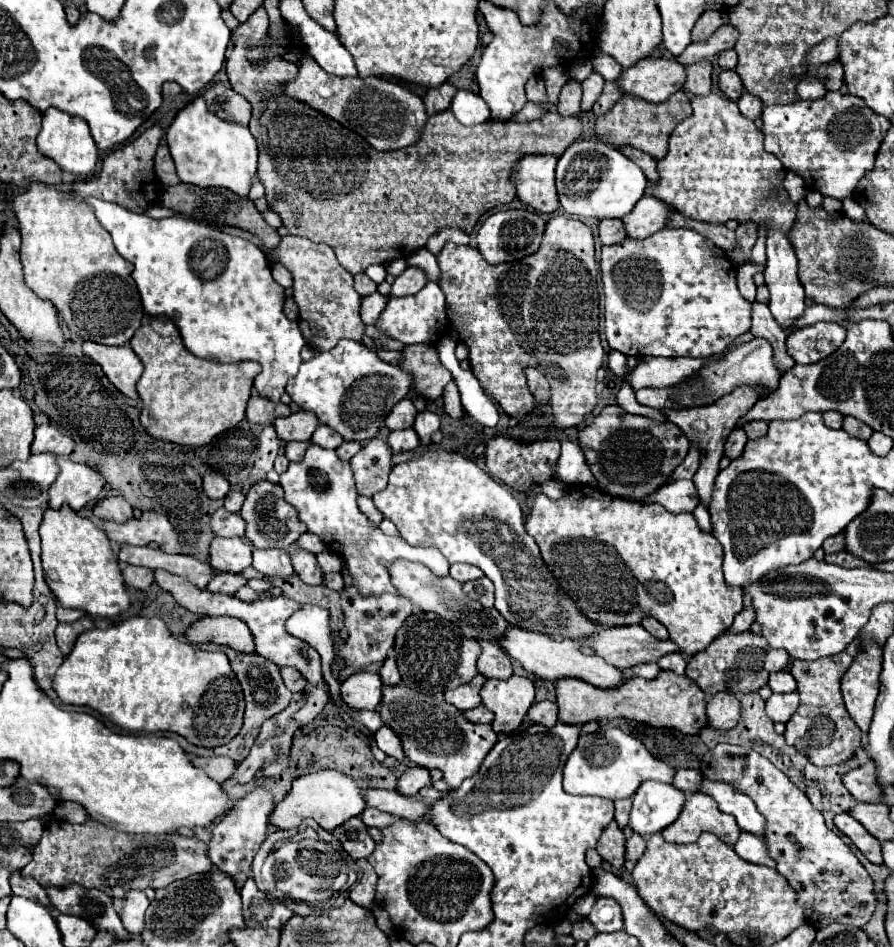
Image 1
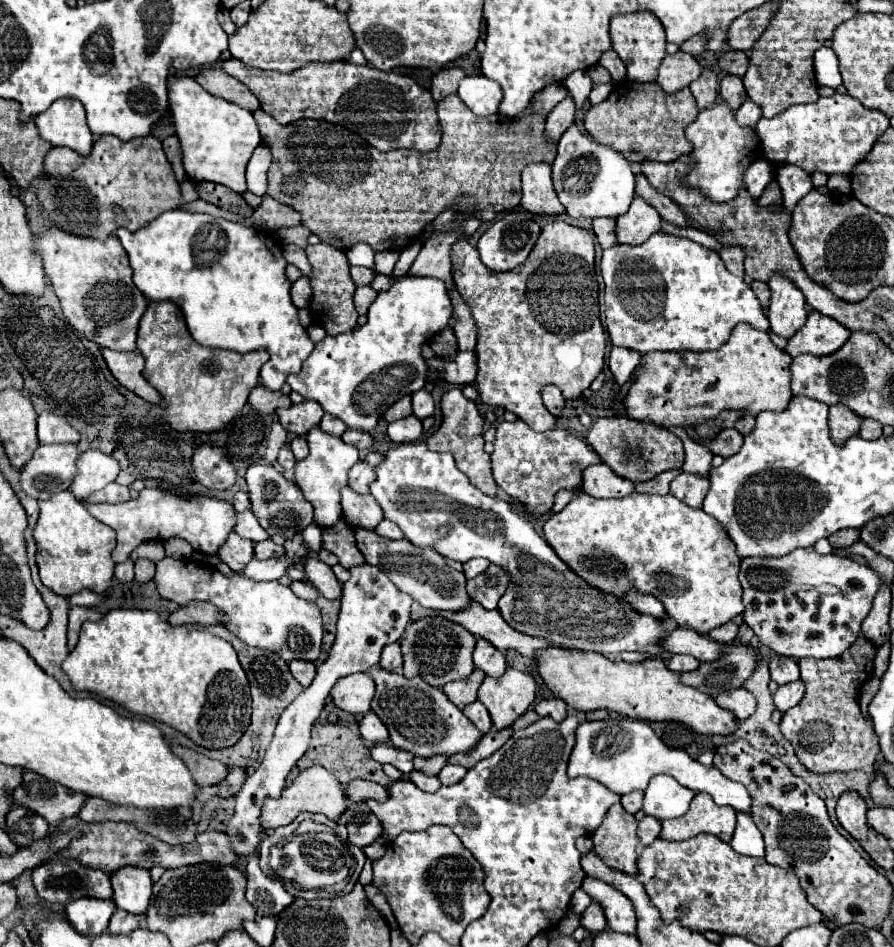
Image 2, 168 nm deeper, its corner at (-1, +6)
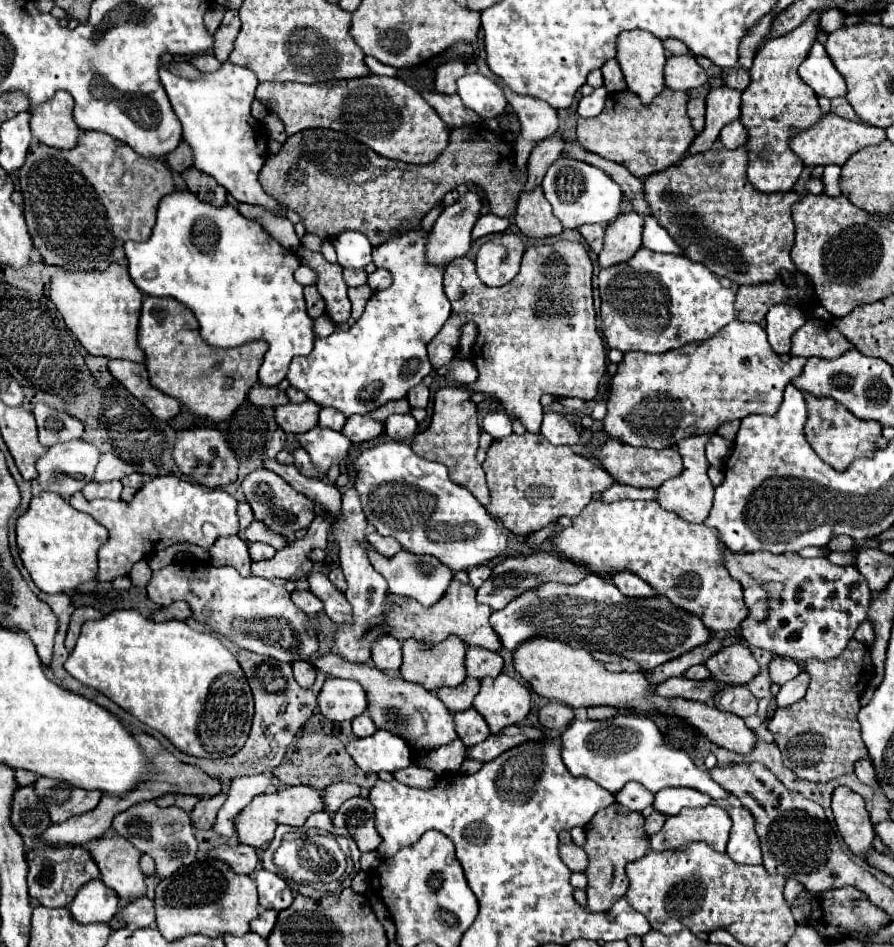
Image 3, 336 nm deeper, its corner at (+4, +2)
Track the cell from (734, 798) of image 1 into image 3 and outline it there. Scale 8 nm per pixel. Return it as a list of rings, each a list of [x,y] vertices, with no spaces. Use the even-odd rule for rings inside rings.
[[[617,714],[617,724],[613,720],[573,720],[569,728],[561,734],[563,740],[563,762],[573,776],[585,776],[595,780],[605,790],[617,794],[627,782],[639,782],[651,792],[659,792],[667,786],[683,786],[699,790],[711,796],[713,802],[725,800],[729,796],[707,770],[701,770],[685,752],[671,750],[653,720],[639,714]]]

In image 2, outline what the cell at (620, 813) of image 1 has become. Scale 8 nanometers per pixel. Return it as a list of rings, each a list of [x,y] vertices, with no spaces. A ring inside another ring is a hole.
[[[630,792],[622,796],[622,806],[626,812],[636,814],[642,808],[642,800],[644,800],[644,792]]]

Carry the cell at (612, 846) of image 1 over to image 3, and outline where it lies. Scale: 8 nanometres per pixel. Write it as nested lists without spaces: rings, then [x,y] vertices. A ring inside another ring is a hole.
[[[613,804],[611,808],[599,810],[591,824],[585,828],[587,832],[587,842],[585,842],[585,852],[589,856],[589,868],[587,868],[587,910],[593,914],[607,912],[619,898],[625,896],[629,888],[629,878],[625,876],[625,866],[627,862],[633,862],[641,856],[647,854],[649,842],[643,832],[643,816],[637,812],[631,812],[619,804]]]

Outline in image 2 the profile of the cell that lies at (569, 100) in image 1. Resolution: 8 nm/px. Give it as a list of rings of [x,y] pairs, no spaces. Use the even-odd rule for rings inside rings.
[[[566,96],[554,110],[552,114],[546,118],[546,130],[544,134],[548,136],[548,140],[560,140],[560,136],[574,124],[574,100],[570,96]]]

